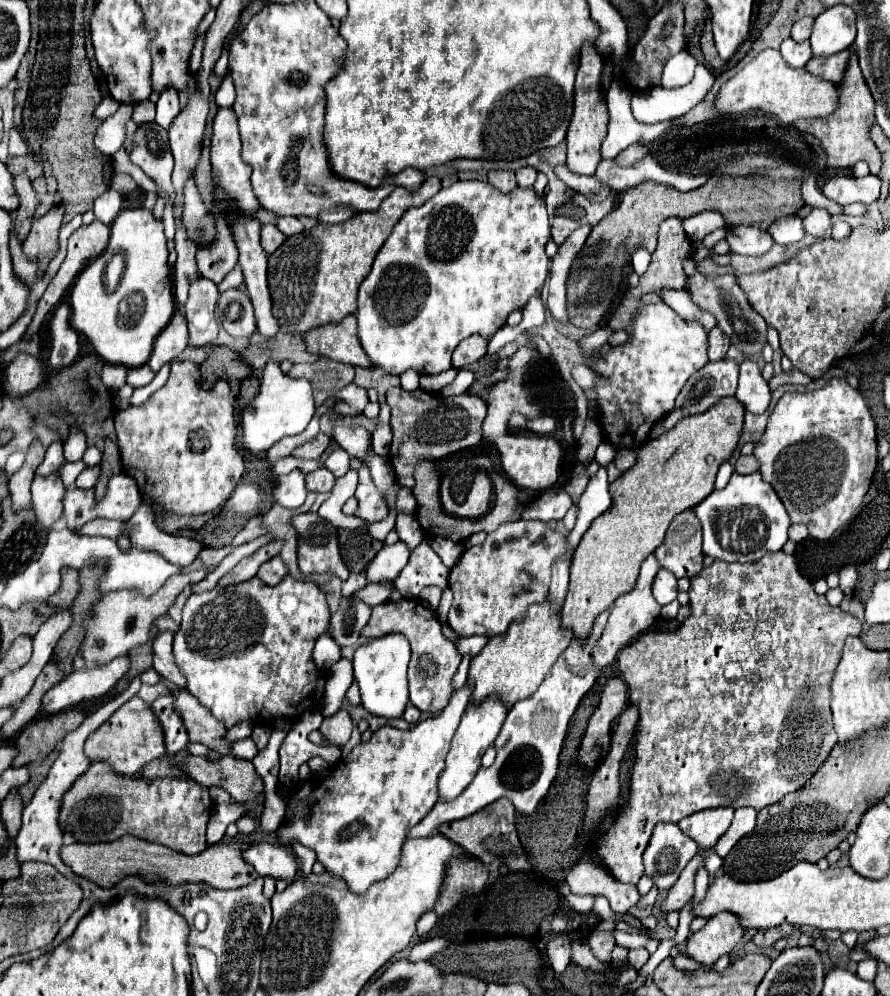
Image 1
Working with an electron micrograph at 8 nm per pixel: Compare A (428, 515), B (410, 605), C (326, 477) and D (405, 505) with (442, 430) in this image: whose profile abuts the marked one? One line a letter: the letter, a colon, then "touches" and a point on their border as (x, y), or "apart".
A: touches (414, 470)
B: apart
C: apart
D: touches (406, 487)

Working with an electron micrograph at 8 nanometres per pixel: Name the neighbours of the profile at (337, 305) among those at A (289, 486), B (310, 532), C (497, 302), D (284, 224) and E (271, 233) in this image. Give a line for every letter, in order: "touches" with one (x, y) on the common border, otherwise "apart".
A: apart
B: apart
C: touches (385, 241)
D: touches (295, 234)
E: touches (278, 247)

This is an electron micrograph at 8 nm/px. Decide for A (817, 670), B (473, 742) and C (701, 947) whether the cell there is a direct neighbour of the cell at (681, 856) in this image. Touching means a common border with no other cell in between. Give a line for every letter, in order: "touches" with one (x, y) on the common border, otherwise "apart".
A: touches (650, 838)
B: apart
C: apart

